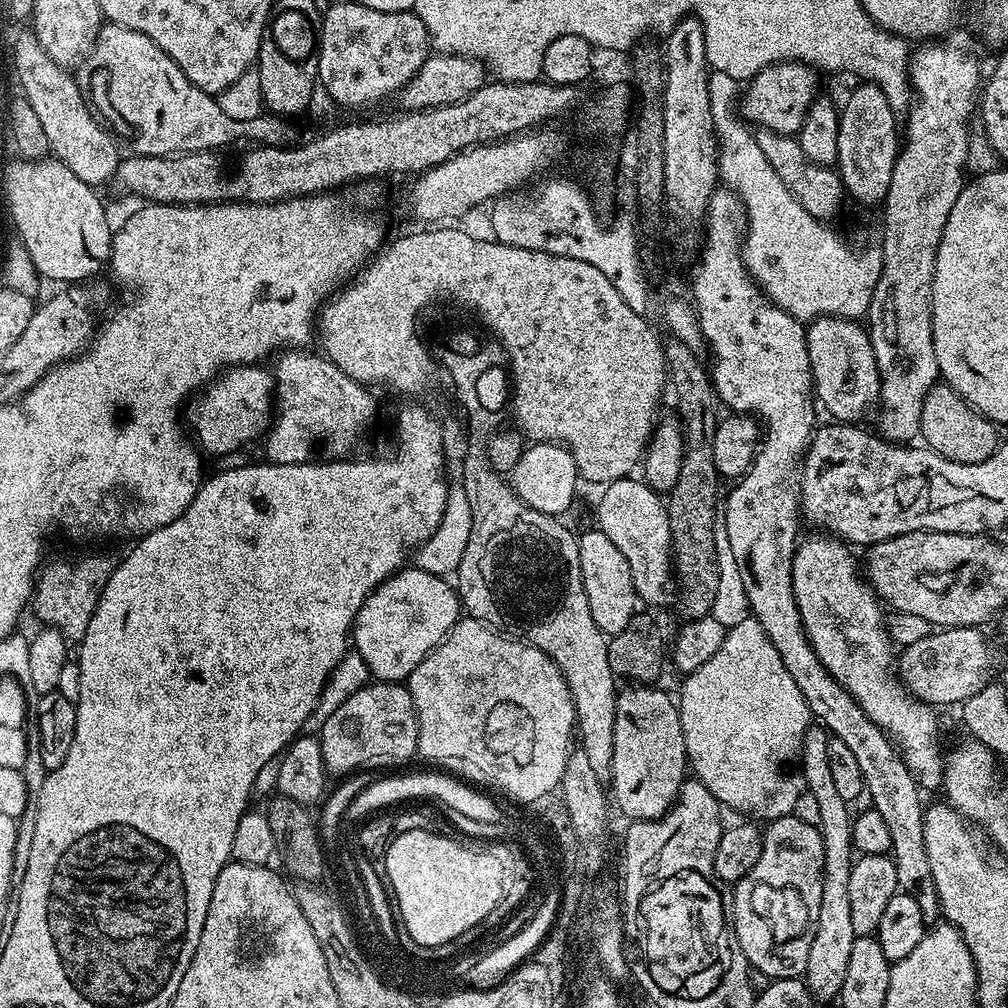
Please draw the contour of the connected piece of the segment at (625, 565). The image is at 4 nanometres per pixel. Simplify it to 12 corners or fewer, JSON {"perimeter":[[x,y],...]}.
{"perimeter":[[599,530],[578,536],[590,615],[611,638],[636,615],[630,562]]}

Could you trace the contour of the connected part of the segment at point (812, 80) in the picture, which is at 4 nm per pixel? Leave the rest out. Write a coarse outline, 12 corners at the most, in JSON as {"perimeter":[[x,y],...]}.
{"perimeter":[[784,60],[747,81],[749,125],[796,136],[818,95],[813,65]]}

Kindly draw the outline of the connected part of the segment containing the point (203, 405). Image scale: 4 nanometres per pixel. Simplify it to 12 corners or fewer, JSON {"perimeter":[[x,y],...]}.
{"perimeter":[[233,366],[192,408],[212,458],[259,441],[274,419],[274,376]]}

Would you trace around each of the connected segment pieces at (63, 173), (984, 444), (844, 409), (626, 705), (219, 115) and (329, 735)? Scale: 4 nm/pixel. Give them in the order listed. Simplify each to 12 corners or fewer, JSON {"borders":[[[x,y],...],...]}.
{"borders":[[[15,158],[4,204],[48,280],[111,255],[97,189],[55,158]],[[937,382],[922,402],[923,443],[950,462],[986,462],[997,425]],[[839,314],[807,325],[815,399],[859,421],[880,399],[869,329]],[[660,686],[616,694],[610,796],[629,821],[676,801],[688,751]],[[108,22],[79,61],[95,115],[138,156],[288,146],[231,120],[146,34]],[[368,682],[318,731],[324,767],[349,774],[417,755],[414,702]]]}

